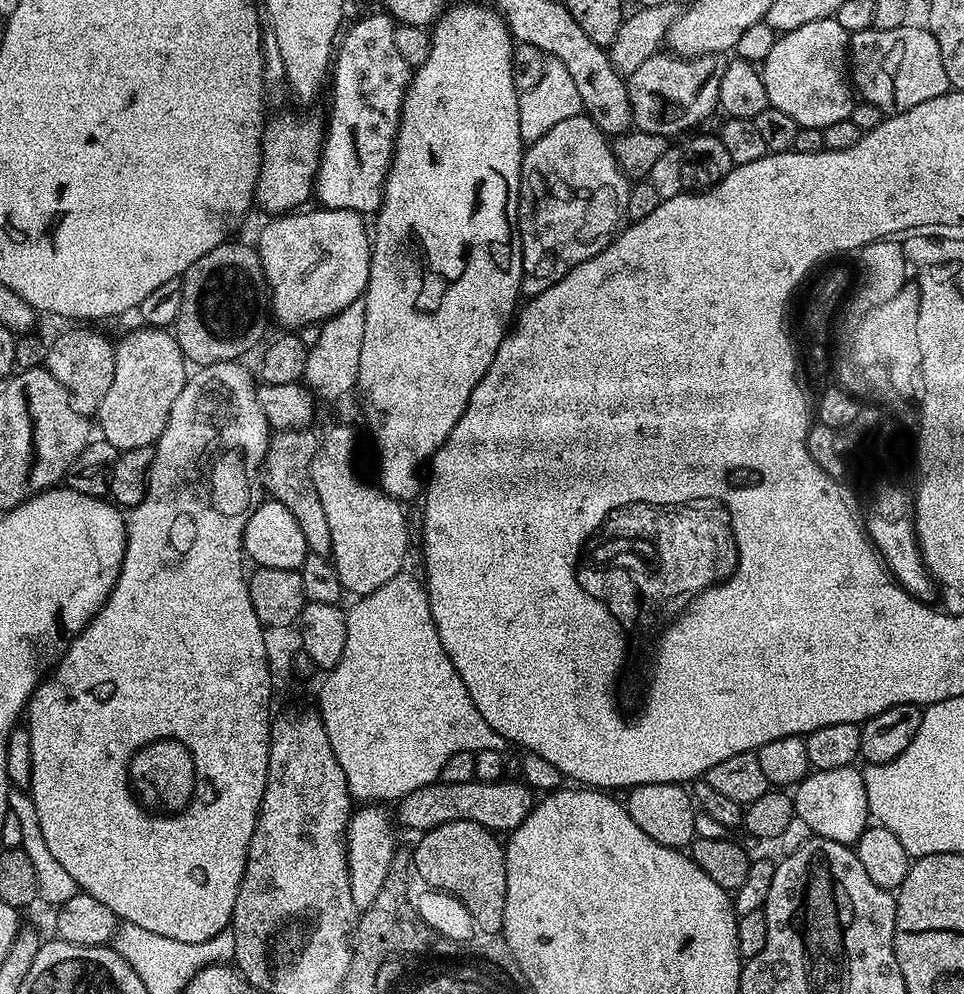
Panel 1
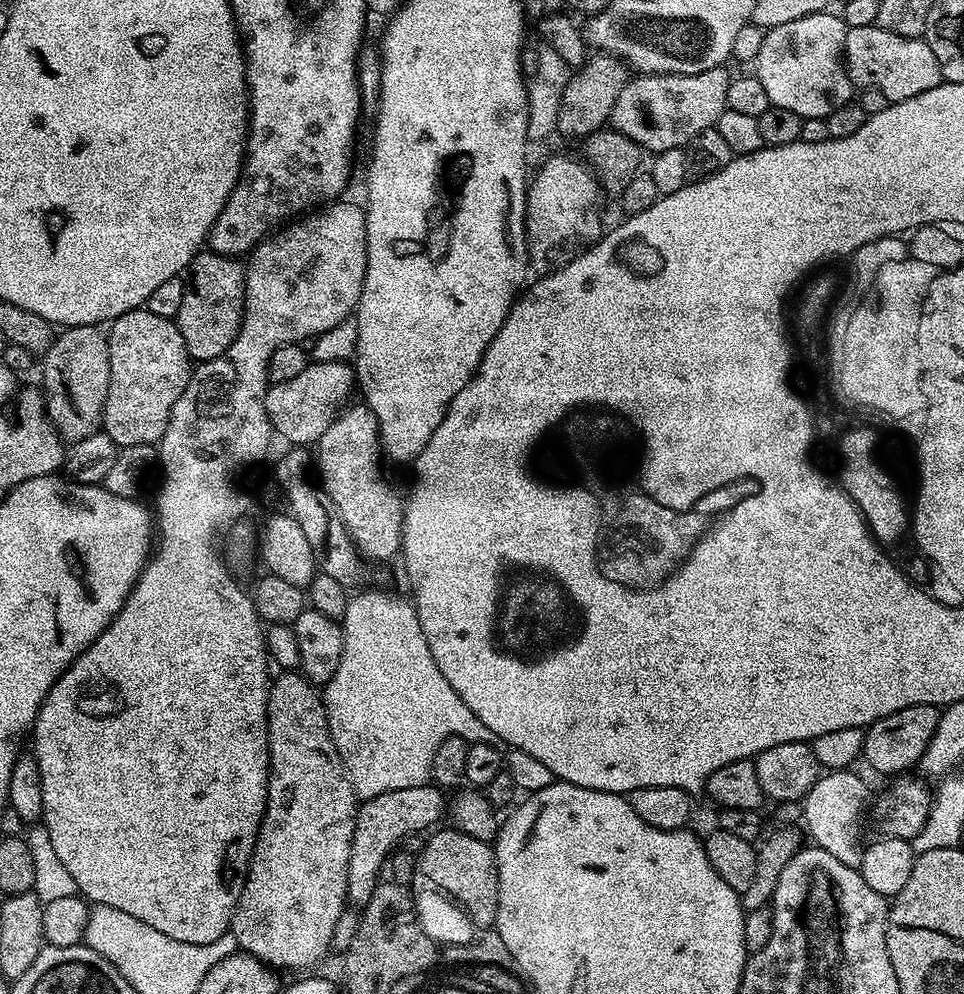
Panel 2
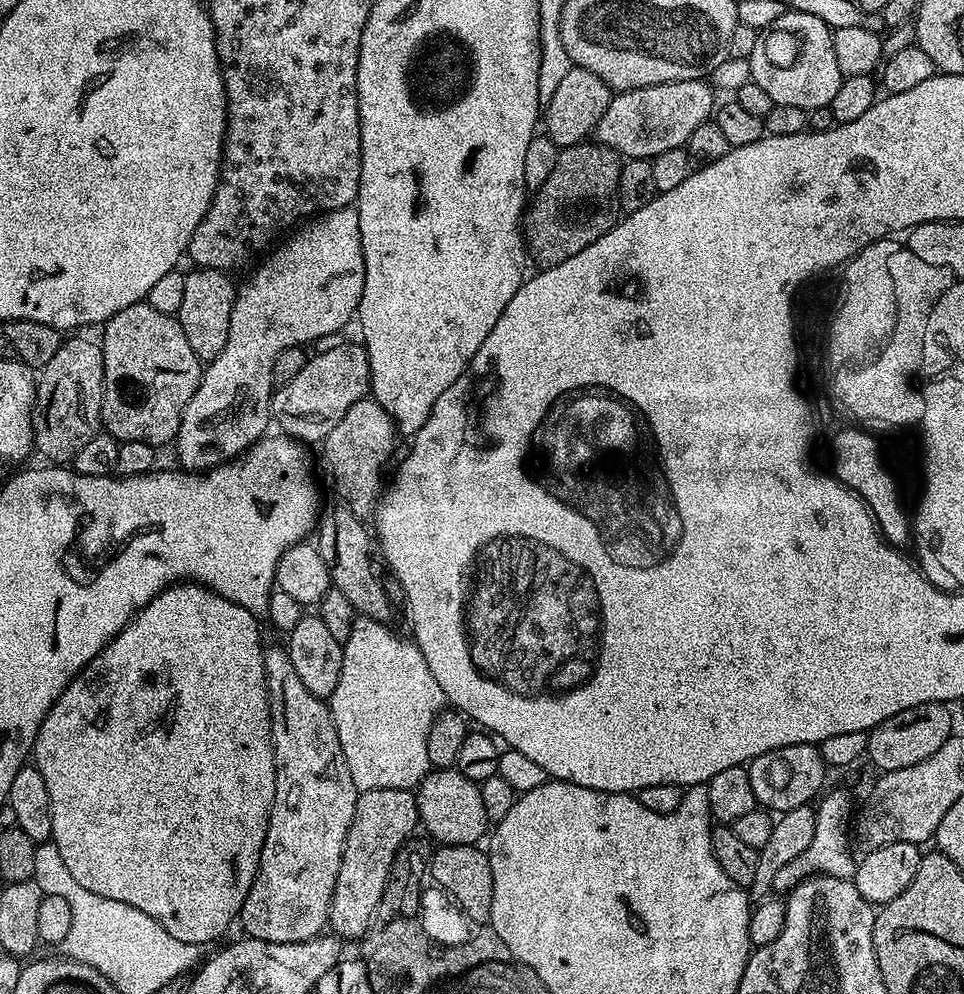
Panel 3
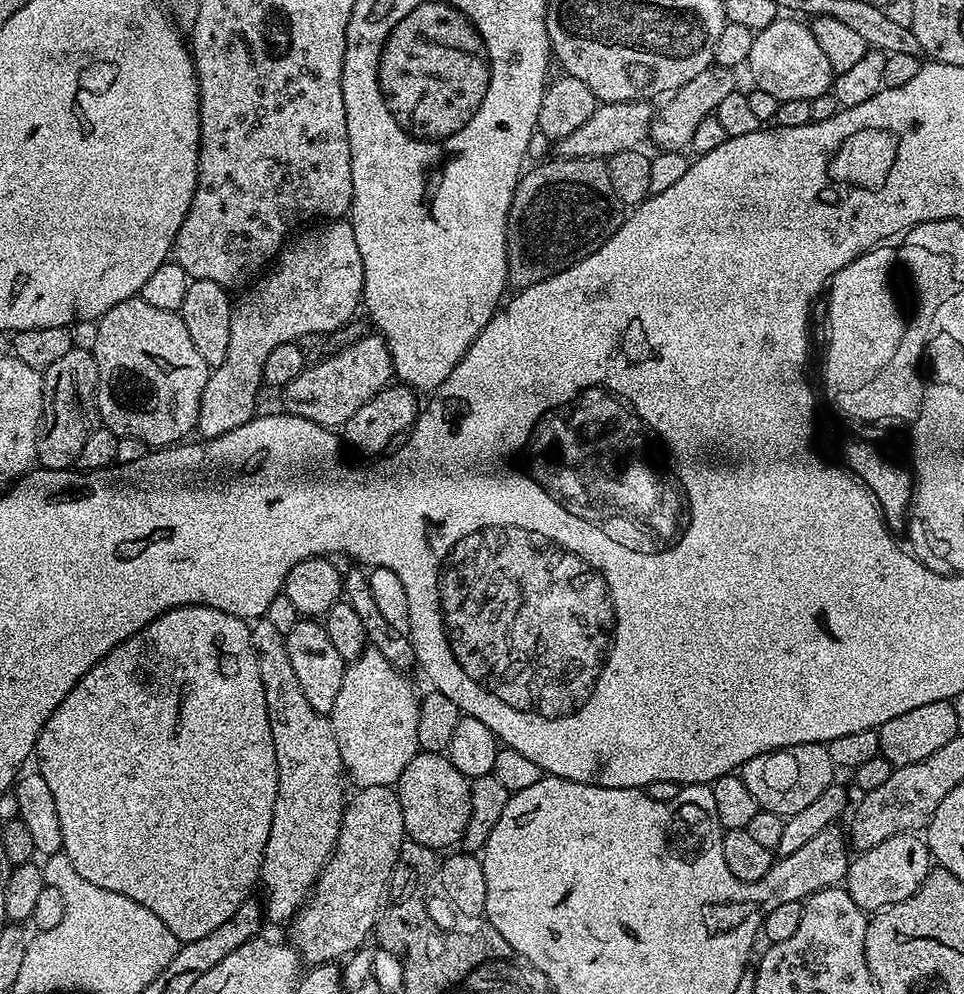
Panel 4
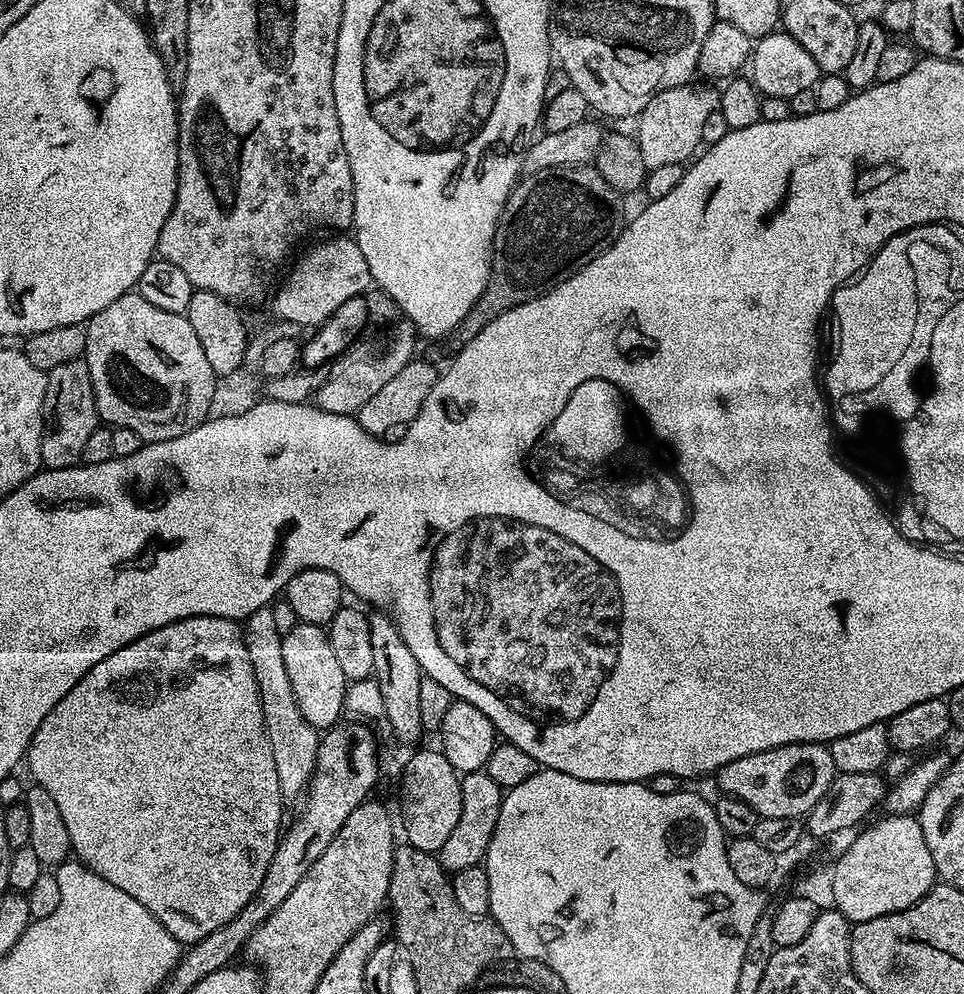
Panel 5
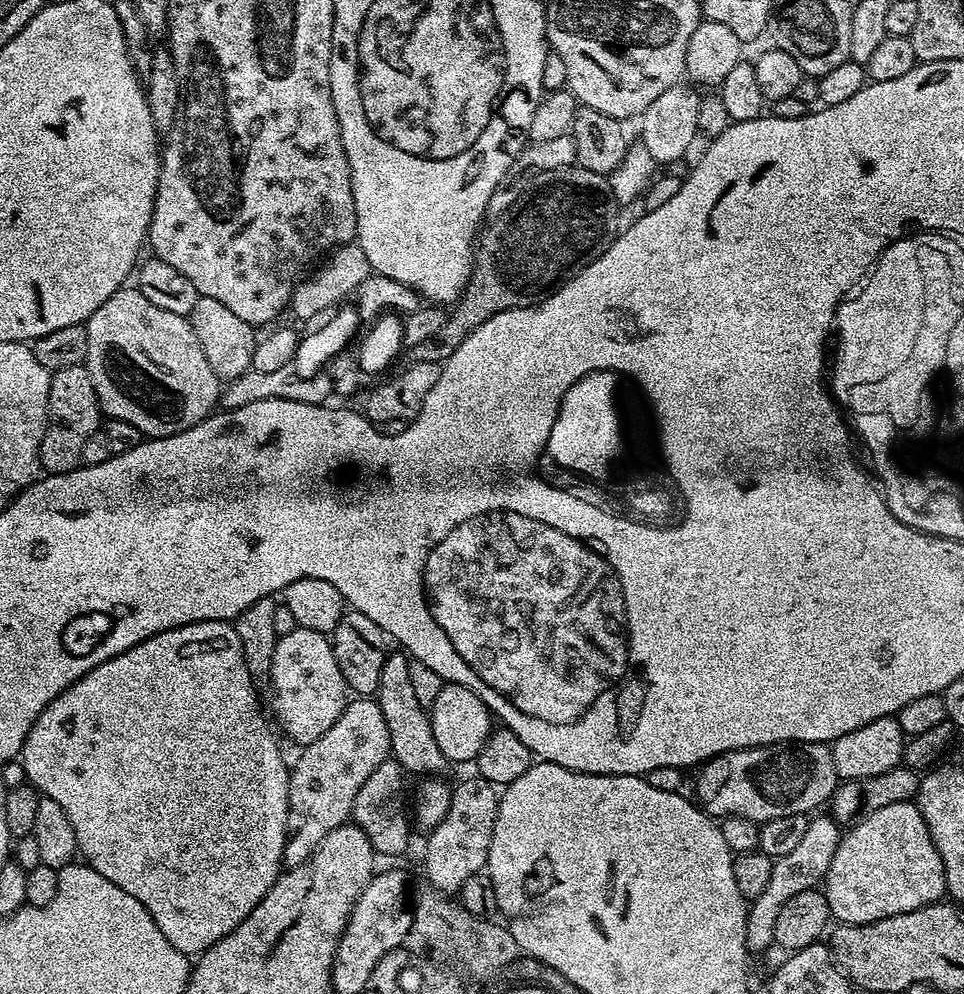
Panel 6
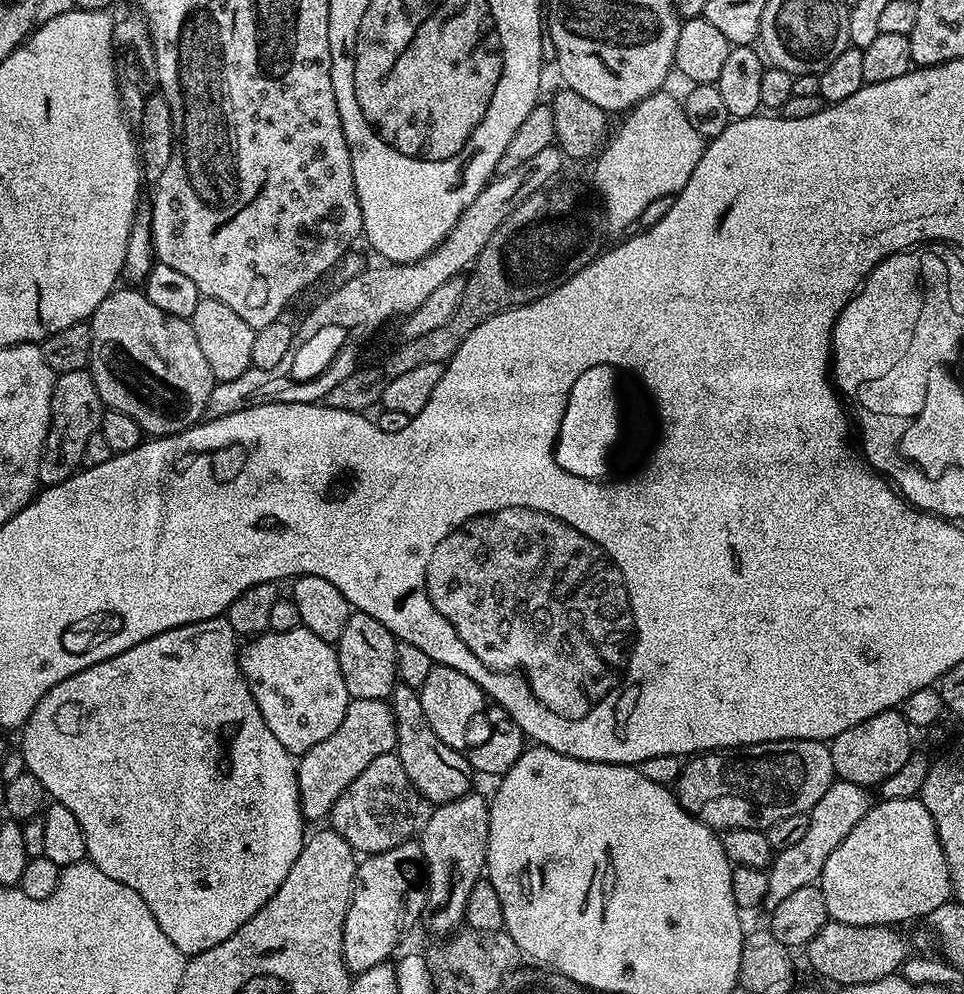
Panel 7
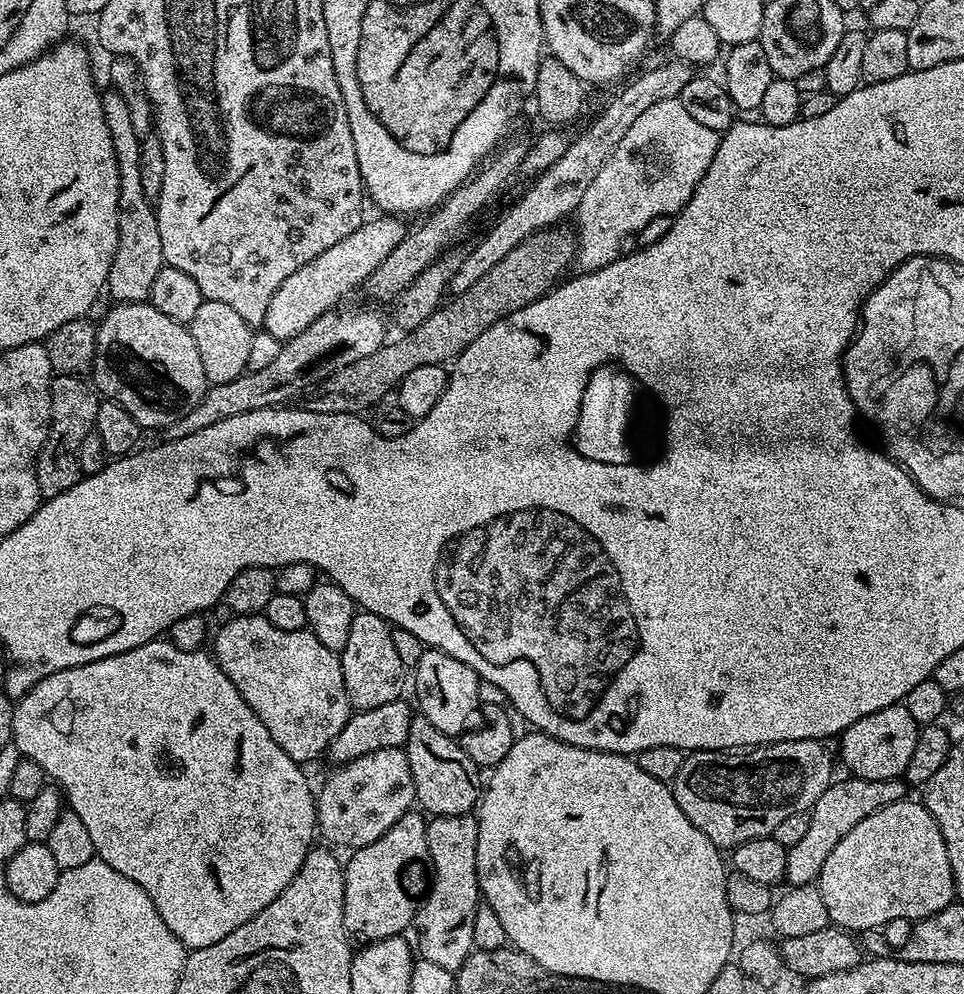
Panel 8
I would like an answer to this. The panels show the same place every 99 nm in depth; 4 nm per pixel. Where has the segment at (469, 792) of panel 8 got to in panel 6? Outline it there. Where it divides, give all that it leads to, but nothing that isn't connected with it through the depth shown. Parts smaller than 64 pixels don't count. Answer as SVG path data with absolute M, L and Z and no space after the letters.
M389 651L384 658L382 678L378 678L378 690L374 699L382 710L382 718L386 718L386 730L390 730L390 756L405 773L417 772L417 777L435 777L449 767L450 761L438 750L438 742L434 742L434 730L429 709L418 702L414 694L414 686L410 683L409 657L403 651Z

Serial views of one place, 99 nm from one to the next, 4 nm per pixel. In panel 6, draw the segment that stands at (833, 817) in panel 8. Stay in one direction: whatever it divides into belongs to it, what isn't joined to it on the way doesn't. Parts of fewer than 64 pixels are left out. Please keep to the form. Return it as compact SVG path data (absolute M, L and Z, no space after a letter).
M815 815L809 819L804 837L798 842L797 849L782 858L773 861L770 874L770 883L766 890L759 895L758 899L751 901L748 909L746 924L746 942L751 955L764 951L769 945L775 943L773 938L775 919L778 911L785 905L786 901L794 898L809 888L816 888L829 870L830 862L840 845L842 835L841 827L829 815Z

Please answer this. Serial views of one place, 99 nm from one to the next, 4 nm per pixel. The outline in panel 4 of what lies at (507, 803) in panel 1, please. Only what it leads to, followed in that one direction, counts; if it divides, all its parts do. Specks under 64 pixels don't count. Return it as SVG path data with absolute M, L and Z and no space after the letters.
M366 786L355 794L357 796L353 800L351 797L347 801L332 855L324 864L308 899L304 901L304 907L290 921L291 943L298 949L301 961L308 966L331 964L339 961L345 954L365 947L367 940L364 939L373 935L382 905L385 903L384 892L386 896L392 883L392 871L396 860L406 844L402 806L399 804L395 787Z

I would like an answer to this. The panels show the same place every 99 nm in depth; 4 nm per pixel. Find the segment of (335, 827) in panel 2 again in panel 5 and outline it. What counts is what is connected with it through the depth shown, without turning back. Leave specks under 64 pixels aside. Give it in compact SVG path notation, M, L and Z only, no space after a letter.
M271 607L254 610L254 614L243 621L242 631L246 654L250 654L250 666L254 666L254 678L258 682L270 750L274 750L274 770L278 770L280 795L284 798L299 797L312 781L321 733L313 724L306 722L306 718L302 718L302 710L298 710L294 686L290 686L290 674L286 674L286 666L282 662L284 636L278 634Z

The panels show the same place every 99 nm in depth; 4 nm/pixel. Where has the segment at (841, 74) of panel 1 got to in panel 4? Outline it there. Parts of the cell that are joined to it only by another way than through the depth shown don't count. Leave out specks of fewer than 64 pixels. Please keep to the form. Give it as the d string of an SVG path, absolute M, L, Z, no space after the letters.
M778 18L770 26L766 26L761 32L755 33L748 55L747 71L752 71L755 87L766 90L766 94L774 94L774 98L782 100L813 100L819 96L829 95L833 87L834 73L830 60L823 53L822 46L813 34L811 27L803 19L784 20Z

